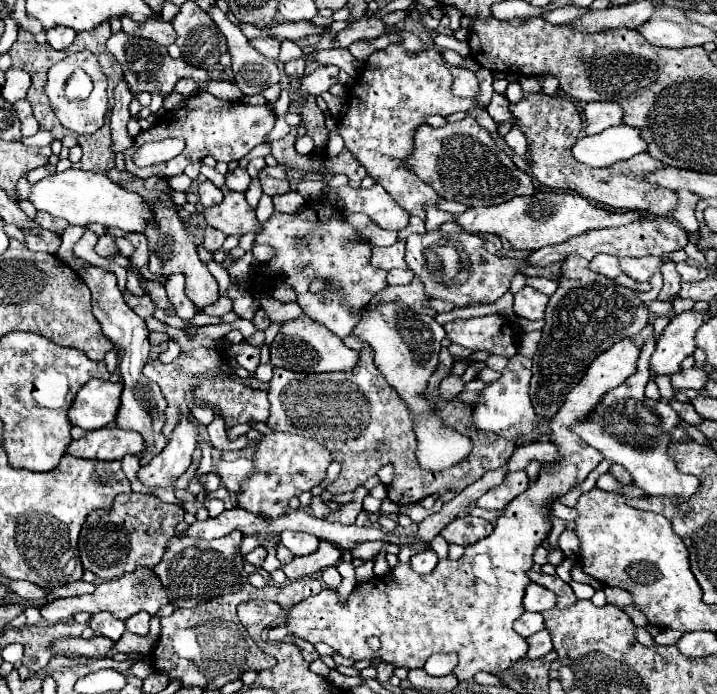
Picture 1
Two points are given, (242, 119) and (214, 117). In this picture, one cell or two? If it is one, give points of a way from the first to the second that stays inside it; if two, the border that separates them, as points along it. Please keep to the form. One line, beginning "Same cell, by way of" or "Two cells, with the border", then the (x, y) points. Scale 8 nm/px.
Same cell, by way of (228, 119)

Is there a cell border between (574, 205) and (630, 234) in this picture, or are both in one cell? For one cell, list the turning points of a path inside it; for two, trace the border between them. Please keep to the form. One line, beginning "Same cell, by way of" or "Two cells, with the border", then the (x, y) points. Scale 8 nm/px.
Two cells, with the border (575, 237), (591, 230), (619, 227), (633, 222), (640, 222), (642, 219), (645, 219), (645, 216)

